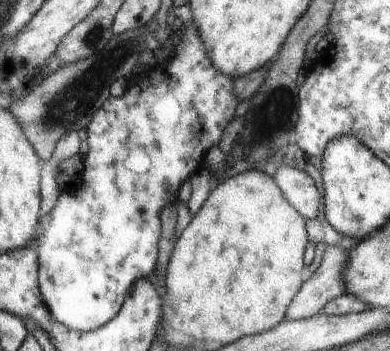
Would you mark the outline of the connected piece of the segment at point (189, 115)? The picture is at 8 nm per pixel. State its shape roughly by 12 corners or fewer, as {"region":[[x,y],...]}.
{"region":[[194,26],[86,127],[36,225],[41,297],[93,331],[234,118]]}

